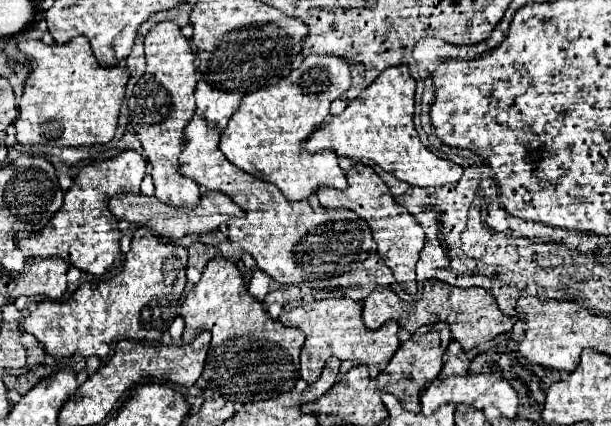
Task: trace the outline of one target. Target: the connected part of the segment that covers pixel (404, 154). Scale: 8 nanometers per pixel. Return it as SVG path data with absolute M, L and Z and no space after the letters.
M406 65L388 67L368 89L364 89L354 101L350 101L350 105L344 109L344 113L334 115L328 125L320 127L318 131L314 131L310 135L310 139L306 141L306 151L318 153L318 151L330 149L338 157L350 157L350 159L356 159L356 161L366 159L366 161L372 161L372 163L380 165L384 171L394 173L394 177L398 177L400 181L416 185L416 187L448 185L448 183L460 181L460 177L464 175L464 169L460 165L456 165L456 163L450 163L450 161L444 161L444 159L436 157L418 139L418 133L414 129L414 123L412 123L412 115L414 115L414 89L416 89L416 81L408 73Z

